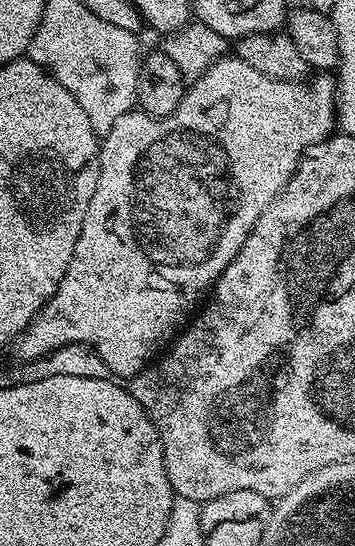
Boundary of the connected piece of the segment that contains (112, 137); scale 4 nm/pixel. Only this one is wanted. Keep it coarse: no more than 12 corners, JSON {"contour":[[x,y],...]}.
{"contour":[[209,64],[100,140],[19,361],[137,376],[303,156],[333,75]]}

